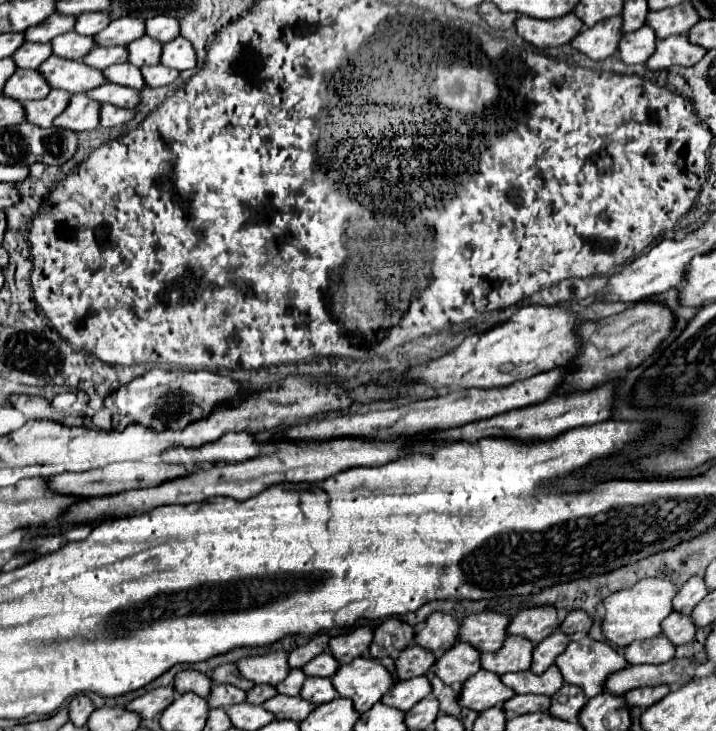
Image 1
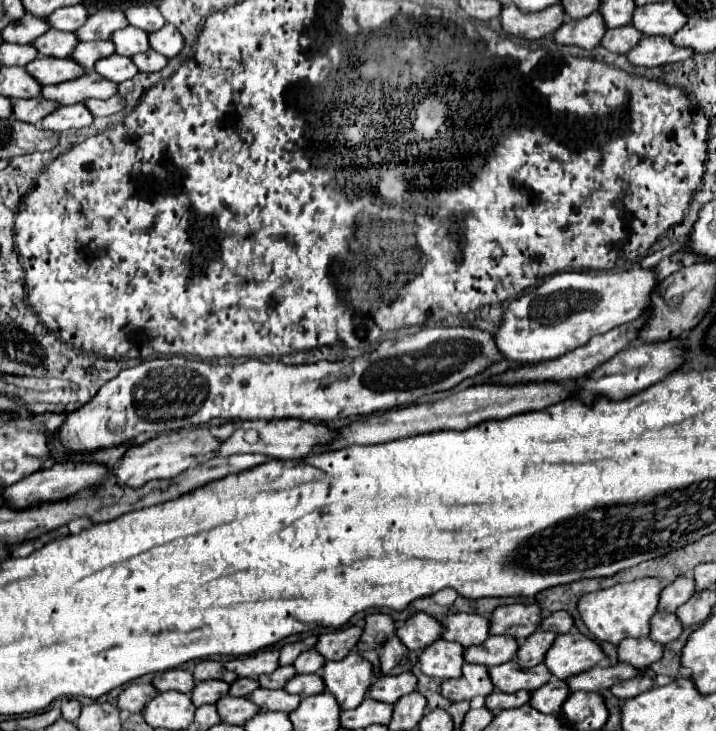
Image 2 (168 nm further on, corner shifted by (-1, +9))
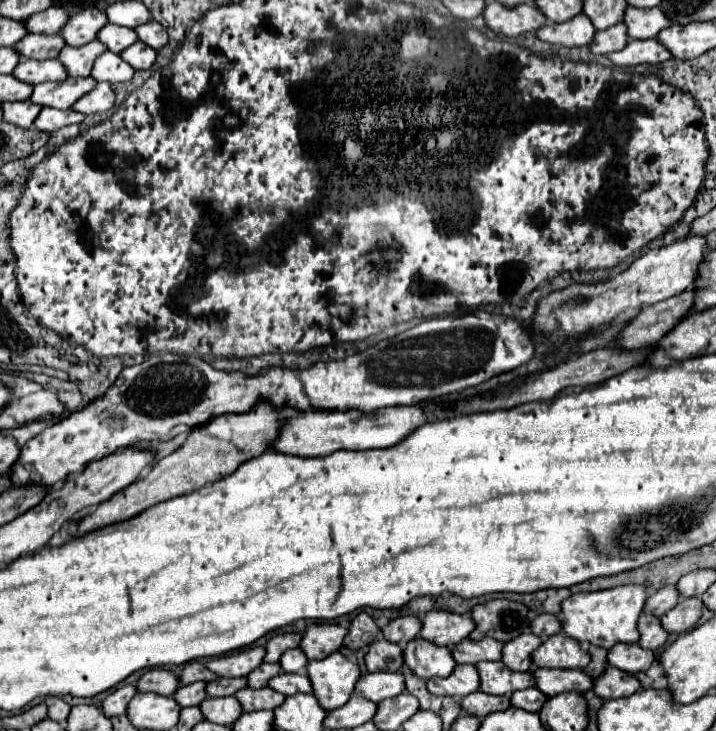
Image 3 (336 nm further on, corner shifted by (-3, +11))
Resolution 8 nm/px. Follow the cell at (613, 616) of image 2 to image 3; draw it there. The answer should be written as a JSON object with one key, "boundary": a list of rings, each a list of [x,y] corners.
{"boundary":[[[622,585],[592,593],[574,593],[560,603],[562,631],[566,637],[576,639],[578,643],[590,643],[604,649],[610,649],[616,643],[636,643],[640,637],[636,631],[636,621],[644,609],[644,603],[646,591],[642,585]]]}

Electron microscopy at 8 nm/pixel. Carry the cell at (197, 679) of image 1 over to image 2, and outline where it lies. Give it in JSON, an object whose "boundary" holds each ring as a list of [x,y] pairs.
{"boundary":[[[174,669],[174,671],[164,671],[158,673],[154,677],[154,687],[158,691],[182,691],[182,693],[190,693],[194,689],[194,677],[188,669]]]}

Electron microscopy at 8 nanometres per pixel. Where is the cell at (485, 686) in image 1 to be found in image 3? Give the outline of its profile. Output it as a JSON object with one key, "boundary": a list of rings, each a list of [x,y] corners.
{"boundary":[[[456,665],[456,669],[440,679],[440,677],[432,677],[426,681],[428,691],[432,695],[458,695],[458,697],[466,697],[468,693],[478,691],[480,679],[478,679],[478,671],[472,665]]]}

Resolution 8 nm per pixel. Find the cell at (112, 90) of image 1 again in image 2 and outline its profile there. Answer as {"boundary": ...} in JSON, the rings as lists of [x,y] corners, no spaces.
{"boundary":[[[90,71],[84,77],[78,77],[74,81],[42,87],[42,95],[46,99],[56,99],[60,105],[80,103],[80,101],[86,101],[90,97],[110,99],[116,93],[118,93],[118,85],[112,83],[110,79],[104,79],[96,71]]]}

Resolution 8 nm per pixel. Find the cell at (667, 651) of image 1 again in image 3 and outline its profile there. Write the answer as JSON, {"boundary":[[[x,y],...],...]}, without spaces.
{"boundary":[[[620,643],[614,645],[608,651],[608,665],[618,667],[630,675],[636,675],[640,671],[646,671],[652,661],[654,661],[654,653],[652,651],[644,651],[640,645],[636,643]]]}

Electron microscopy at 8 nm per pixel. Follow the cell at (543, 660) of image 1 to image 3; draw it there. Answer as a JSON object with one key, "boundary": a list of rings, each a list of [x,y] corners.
{"boundary":[[[524,633],[502,647],[502,663],[512,671],[530,671],[532,669],[532,651],[540,647],[540,637],[534,633]]]}

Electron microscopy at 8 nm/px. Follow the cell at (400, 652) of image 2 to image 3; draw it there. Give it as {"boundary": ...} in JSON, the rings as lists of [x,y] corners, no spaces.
{"boundary":[[[376,639],[368,647],[368,651],[364,655],[364,663],[366,663],[366,669],[370,673],[374,673],[374,671],[398,671],[404,663],[402,647],[396,643],[390,643],[386,639]]]}

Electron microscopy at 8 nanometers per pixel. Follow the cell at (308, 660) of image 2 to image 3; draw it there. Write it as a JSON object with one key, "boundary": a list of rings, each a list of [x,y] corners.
{"boundary":[[[288,649],[288,653],[284,653],[284,657],[280,657],[278,663],[286,673],[302,673],[308,659],[300,649]]]}

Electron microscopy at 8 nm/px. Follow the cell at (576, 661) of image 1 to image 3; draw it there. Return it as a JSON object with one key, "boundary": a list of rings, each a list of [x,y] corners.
{"boundary":[[[556,633],[532,653],[532,663],[548,669],[584,669],[590,663],[590,655],[578,641]]]}

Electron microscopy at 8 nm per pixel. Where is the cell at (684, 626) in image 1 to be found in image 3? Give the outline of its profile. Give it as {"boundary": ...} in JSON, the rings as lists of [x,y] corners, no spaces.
{"boundary":[[[646,613],[640,615],[640,619],[638,619],[638,633],[640,633],[638,645],[642,649],[650,649],[650,651],[660,649],[668,639],[668,633],[662,629],[660,619],[654,615],[646,615]]]}

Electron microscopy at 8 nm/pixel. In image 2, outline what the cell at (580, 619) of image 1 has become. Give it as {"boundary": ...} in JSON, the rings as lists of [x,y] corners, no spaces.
{"boundary":[[[556,611],[550,617],[546,617],[540,627],[546,631],[554,631],[554,633],[568,633],[572,625],[574,625],[574,619],[568,611]]]}

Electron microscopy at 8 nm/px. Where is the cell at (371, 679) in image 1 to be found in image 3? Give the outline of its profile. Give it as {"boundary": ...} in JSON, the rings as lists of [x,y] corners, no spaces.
{"boundary":[[[332,653],[322,661],[310,661],[306,665],[306,675],[312,683],[312,695],[318,705],[326,711],[342,707],[360,679],[360,669],[356,663],[348,661],[342,653]]]}

